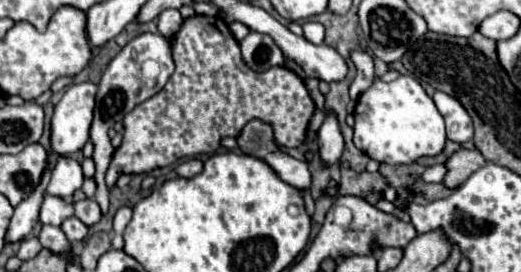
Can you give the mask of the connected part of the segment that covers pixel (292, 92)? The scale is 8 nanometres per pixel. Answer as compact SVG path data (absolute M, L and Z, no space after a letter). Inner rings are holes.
M191 16L183 20L181 28L171 38L171 54L175 62L175 72L171 74L169 82L161 92L157 92L153 98L137 104L125 118L123 118L123 142L115 150L109 170L107 170L107 186L111 188L115 180L121 174L145 174L153 172L155 168L165 168L185 156L199 156L199 154L213 154L221 148L221 140L231 136L237 138L243 130L243 126L257 118L273 128L273 140L277 146L285 148L297 148L303 144L309 120L315 112L315 104L305 90L305 82L293 74L293 70L287 68L271 68L263 74L253 72L247 68L247 64L241 60L241 50L237 40L233 38L229 24L219 16ZM167 104L177 104L181 108L181 120L175 122L165 114Z

